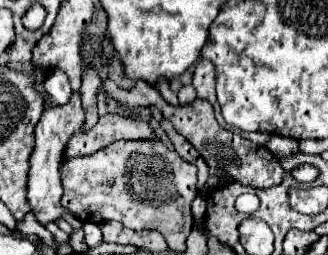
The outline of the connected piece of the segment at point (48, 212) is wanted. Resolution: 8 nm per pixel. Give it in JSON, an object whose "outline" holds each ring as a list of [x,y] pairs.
{"outline":[[[72,94],[70,102],[66,106],[52,106],[42,112],[40,122],[36,124],[36,148],[30,158],[30,178],[28,178],[28,202],[32,206],[32,212],[36,214],[36,220],[40,224],[54,222],[58,218],[64,218],[74,228],[80,228],[80,222],[60,206],[62,198],[62,182],[60,182],[60,166],[64,162],[64,146],[68,144],[68,138],[72,134],[82,132],[84,126],[84,110],[80,104],[80,94]]]}

